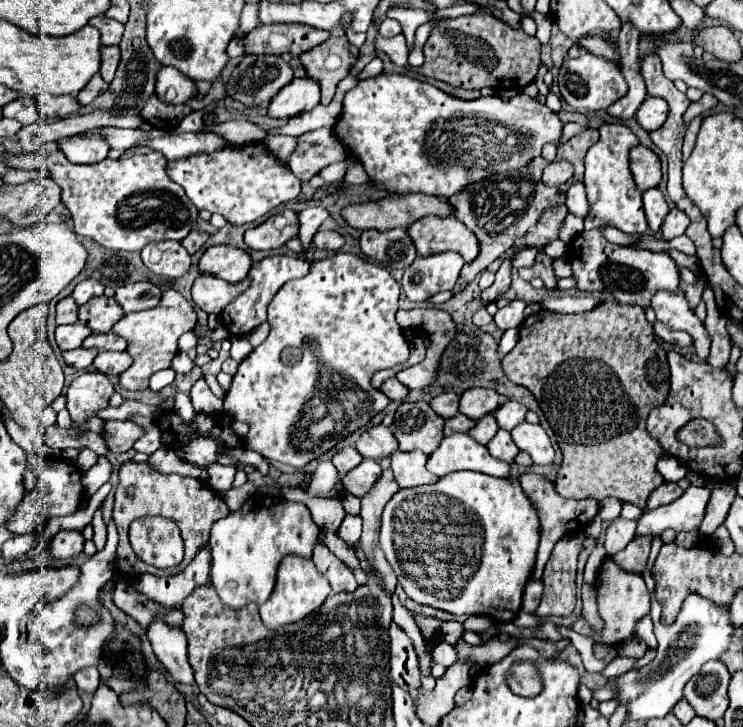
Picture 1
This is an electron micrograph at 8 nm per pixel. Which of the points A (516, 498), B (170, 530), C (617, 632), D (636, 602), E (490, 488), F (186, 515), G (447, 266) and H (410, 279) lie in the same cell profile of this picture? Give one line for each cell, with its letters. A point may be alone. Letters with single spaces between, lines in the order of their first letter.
A E
B
C D
F
G H

